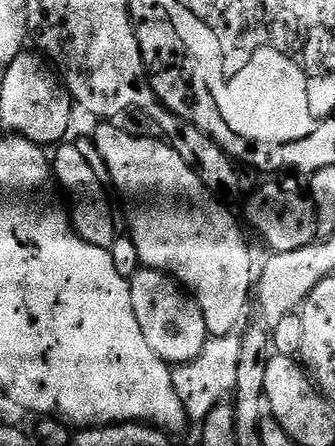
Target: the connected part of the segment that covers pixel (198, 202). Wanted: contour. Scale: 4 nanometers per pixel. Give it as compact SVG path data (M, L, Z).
M98 124L94 130L93 149L96 154L98 149L97 157L100 162L102 157L101 165L104 170L106 165L105 173L108 178L110 173L109 181L112 186L114 181L115 186L113 189L118 189L126 201L126 210L130 213L128 234L136 244L136 252L140 252L142 266L151 270L163 270L193 294L204 312L204 320L211 335L235 333L239 329L237 326L243 325L242 317L246 314L246 305L249 302L251 305L252 287L256 282L254 266L250 263L250 246L246 243L237 220L222 207L225 205L221 201L208 197L202 177L174 151L169 142L157 137L141 138L138 134L129 134L114 125L118 124Z

